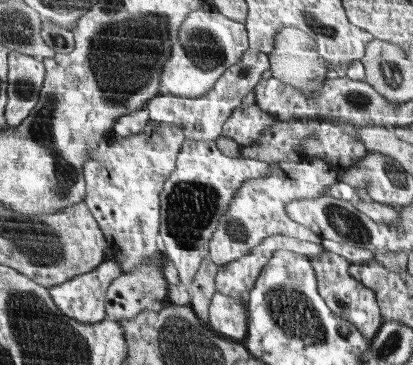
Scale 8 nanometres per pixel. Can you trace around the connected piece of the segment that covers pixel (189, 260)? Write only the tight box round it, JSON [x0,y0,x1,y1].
[161,140,271,284]

